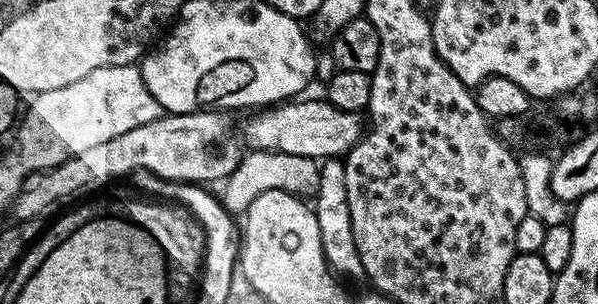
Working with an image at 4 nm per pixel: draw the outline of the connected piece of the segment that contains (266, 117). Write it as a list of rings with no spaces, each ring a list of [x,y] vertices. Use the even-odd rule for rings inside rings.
[[[306,98],[283,102],[251,115],[254,117],[243,126],[242,132],[240,131],[245,147],[250,150],[300,155],[321,162],[327,158],[345,157],[346,153],[352,150],[352,146],[360,142],[364,131],[364,120],[359,113],[340,110],[324,98],[302,99]]]

